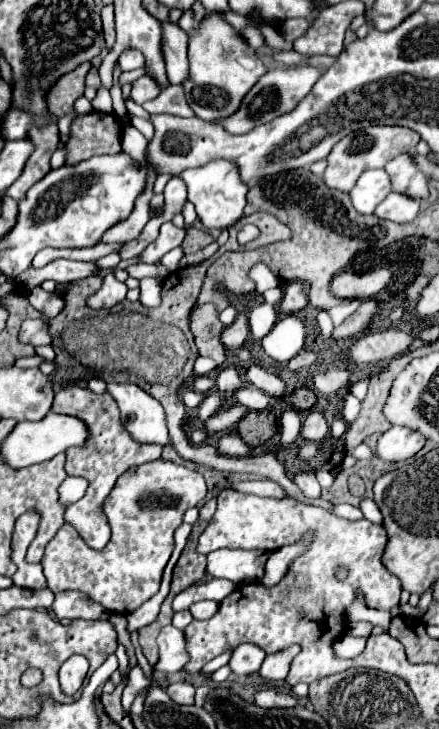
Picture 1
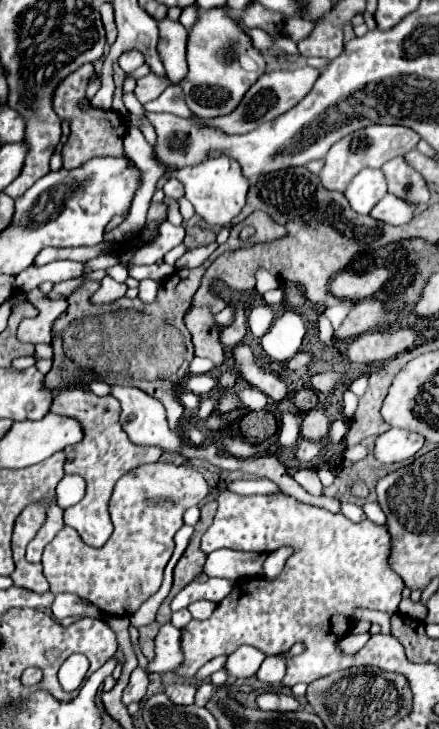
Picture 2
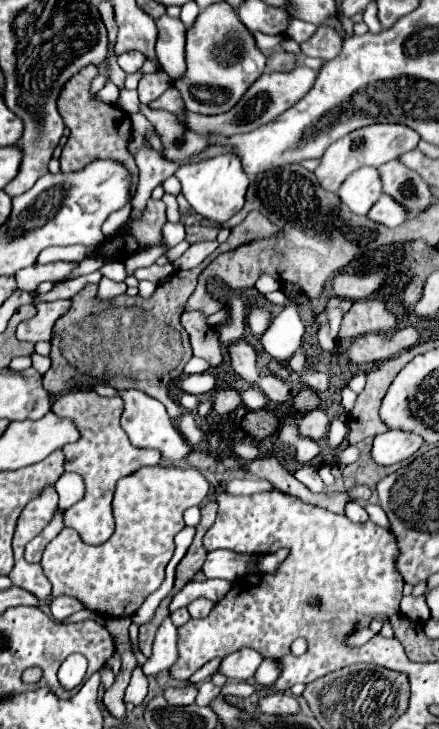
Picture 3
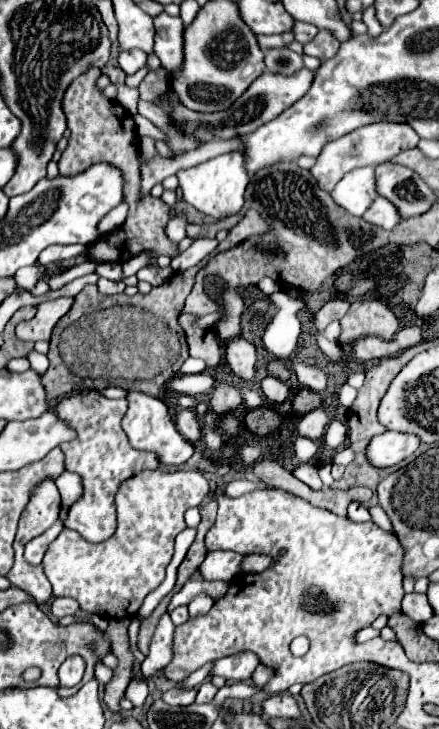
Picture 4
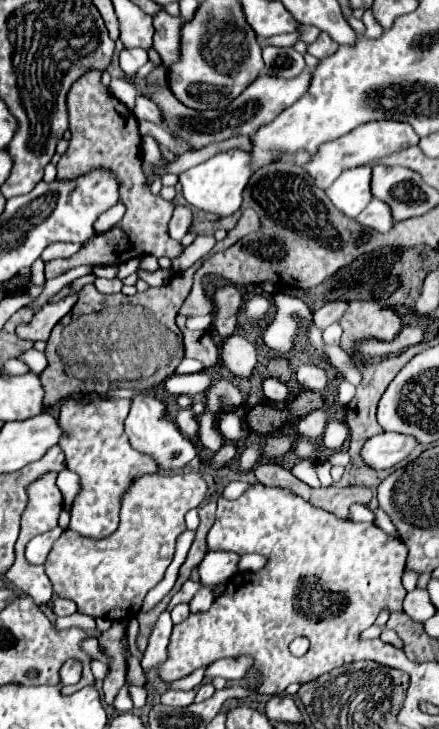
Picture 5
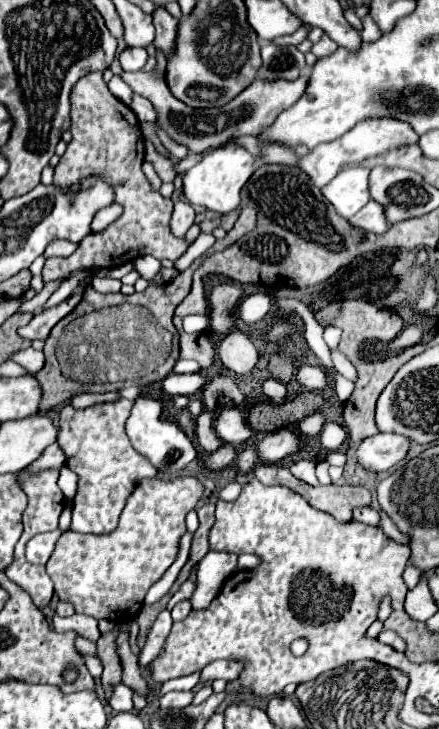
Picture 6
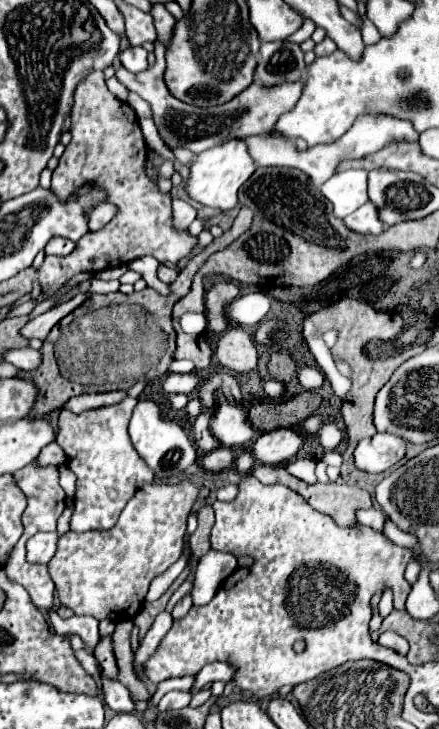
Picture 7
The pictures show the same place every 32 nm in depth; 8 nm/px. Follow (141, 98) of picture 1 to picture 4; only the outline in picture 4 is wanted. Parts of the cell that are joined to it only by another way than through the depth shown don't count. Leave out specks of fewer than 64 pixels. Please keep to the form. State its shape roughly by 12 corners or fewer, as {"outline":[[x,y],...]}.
{"outline":[[162,66],[148,72],[138,90],[142,100],[156,100],[168,90]]}

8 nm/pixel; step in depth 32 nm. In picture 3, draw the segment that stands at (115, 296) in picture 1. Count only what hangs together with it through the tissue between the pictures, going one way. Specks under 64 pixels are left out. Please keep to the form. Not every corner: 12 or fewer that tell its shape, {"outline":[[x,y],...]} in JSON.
{"outline":[[102,278],[97,297],[102,300],[126,292],[124,282]]}

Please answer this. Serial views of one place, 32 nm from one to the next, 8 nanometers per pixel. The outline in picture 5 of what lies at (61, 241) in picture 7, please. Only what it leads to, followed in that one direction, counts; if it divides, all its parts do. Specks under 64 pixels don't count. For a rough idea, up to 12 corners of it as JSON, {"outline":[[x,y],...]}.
{"outline":[[54,242],[42,252],[42,260],[70,258],[78,244]]}

